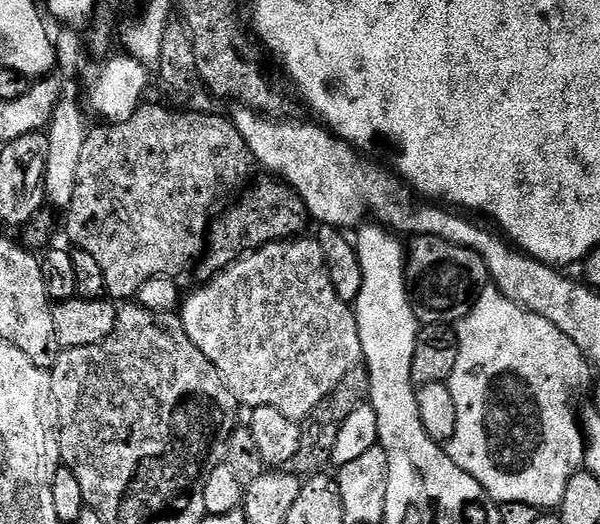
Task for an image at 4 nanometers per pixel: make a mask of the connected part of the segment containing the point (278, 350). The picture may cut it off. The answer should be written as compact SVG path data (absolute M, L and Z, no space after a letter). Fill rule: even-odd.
M299 236L284 242L269 242L267 246L251 250L249 254L219 272L216 277L202 284L195 294L186 294L180 306L182 327L188 340L192 340L192 344L196 344L196 348L200 348L200 352L204 352L204 356L208 356L208 360L212 360L212 364L222 373L226 386L243 407L271 406L284 412L284 416L295 420L305 420L314 411L316 404L320 404L320 400L327 398L332 392L332 388L336 388L336 384L340 384L340 380L344 380L344 376L348 376L351 368L362 362L360 332L351 303L345 302L337 295L336 288L333 287L332 280L329 278L324 252L321 251L320 244L313 237L306 237Z

